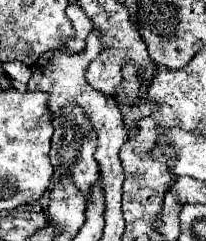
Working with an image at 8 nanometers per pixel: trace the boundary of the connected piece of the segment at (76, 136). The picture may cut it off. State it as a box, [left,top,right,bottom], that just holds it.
[50,105,100,201]

